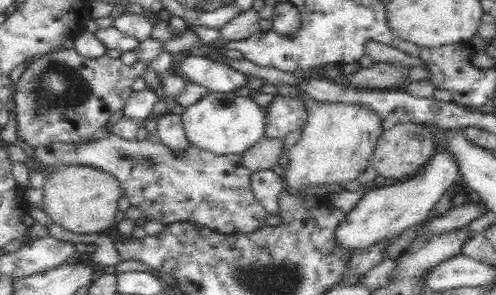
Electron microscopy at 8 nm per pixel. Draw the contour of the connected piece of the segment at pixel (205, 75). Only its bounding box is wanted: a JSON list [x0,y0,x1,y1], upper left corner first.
[178,52,249,92]

